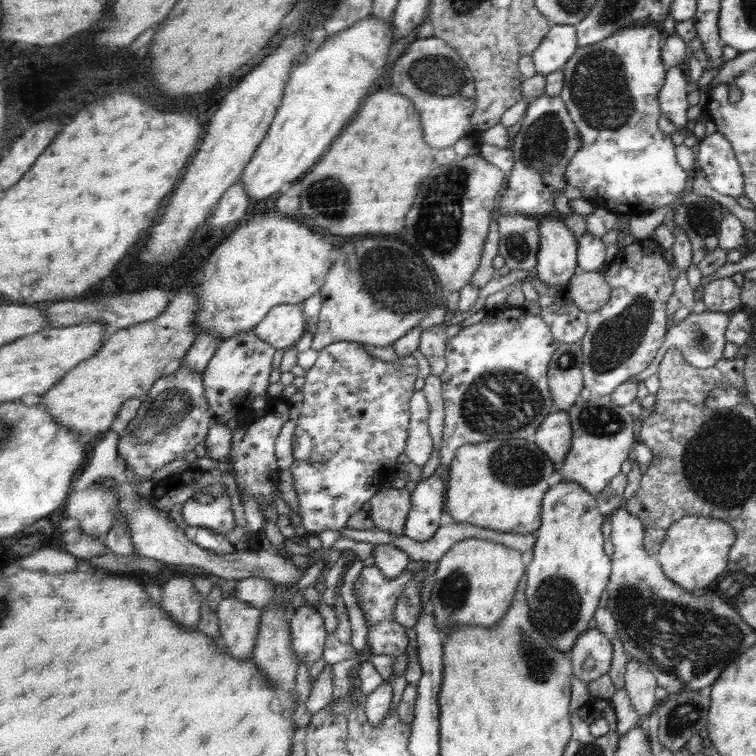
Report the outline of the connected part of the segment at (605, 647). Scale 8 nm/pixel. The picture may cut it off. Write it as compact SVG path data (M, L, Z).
M595 628L578 636L571 650L573 674L583 681L592 682L608 673L612 664L612 643Z

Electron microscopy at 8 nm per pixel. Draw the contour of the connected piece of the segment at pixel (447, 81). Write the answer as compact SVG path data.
M436 36L417 39L397 60L392 82L400 94L412 98L424 114L424 132L434 148L455 147L473 129L474 114L479 108L479 96L474 72L462 54L443 38Z

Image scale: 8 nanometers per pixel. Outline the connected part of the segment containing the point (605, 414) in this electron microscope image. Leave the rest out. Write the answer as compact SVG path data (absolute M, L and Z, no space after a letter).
M592 393L588 400L581 400L567 410L572 427L572 442L561 463L560 476L564 482L580 484L588 494L596 497L608 482L620 474L620 466L628 460L636 443L637 421L629 409L612 402L611 396Z

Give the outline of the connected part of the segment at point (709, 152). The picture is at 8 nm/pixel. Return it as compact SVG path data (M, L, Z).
M717 132L700 140L695 156L697 169L704 172L714 190L735 199L744 196L743 170L724 134Z

